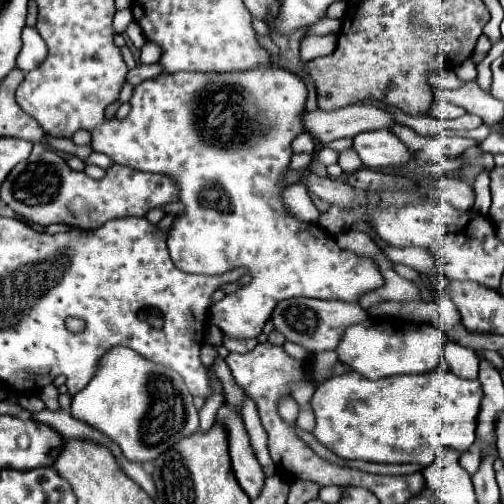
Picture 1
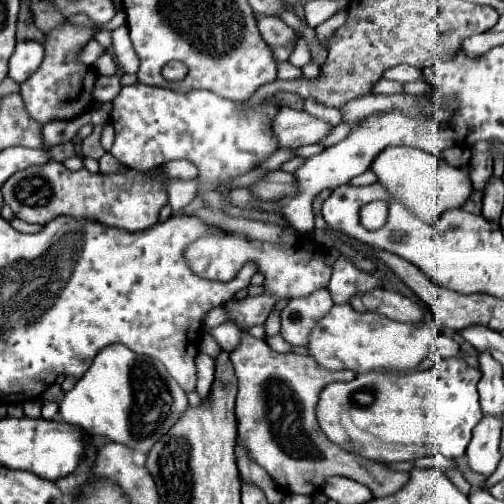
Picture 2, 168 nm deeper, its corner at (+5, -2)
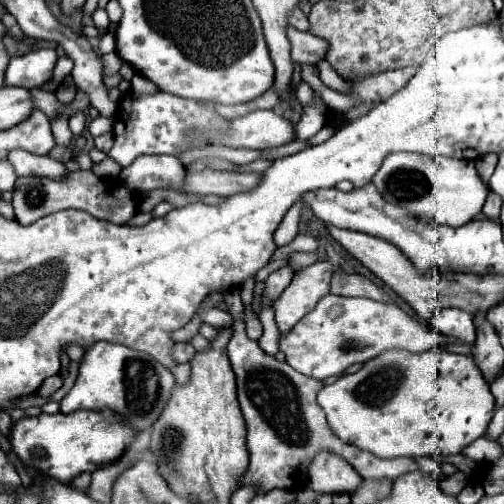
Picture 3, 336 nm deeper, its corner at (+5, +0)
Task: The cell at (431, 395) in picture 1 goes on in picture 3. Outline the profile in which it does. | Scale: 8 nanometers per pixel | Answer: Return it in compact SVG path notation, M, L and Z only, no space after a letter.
M440 349L418 355L408 351L386 351L386 355L378 355L378 359L366 363L358 373L344 375L334 383L324 385L318 393L318 405L324 409L336 437L382 459L456 455L484 435L494 415L494 395L490 393L490 387L486 387L482 371L474 361L466 355L452 355Z

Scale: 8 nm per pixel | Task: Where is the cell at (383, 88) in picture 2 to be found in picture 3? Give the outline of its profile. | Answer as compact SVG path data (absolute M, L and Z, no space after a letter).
M324 59L318 61L318 71L320 71L320 79L322 79L322 83L324 83L326 87L336 89L336 91L340 91L340 93L350 93L350 91L352 91L352 85L350 85L348 81L344 81L342 77L338 77L336 71L334 71Z

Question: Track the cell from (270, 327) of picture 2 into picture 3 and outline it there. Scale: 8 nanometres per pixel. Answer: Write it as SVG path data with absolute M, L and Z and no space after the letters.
M286 265L286 267L282 267L282 269L274 271L274 273L270 273L270 275L268 275L268 279L264 281L262 297L270 299L270 301L274 303L274 301L282 295L282 291L290 285L292 277L294 277L294 271L292 271L292 267L290 267L290 265Z

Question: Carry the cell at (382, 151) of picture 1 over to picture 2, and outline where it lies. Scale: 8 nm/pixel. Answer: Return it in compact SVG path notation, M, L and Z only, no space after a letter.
M388 147L372 163L378 183L386 187L392 199L402 201L406 209L426 223L438 221L446 209L460 209L472 195L472 181L464 167L454 167L442 157L416 147Z

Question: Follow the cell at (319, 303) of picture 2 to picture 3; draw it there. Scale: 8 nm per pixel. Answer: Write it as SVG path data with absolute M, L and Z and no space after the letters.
M316 261L310 267L304 267L298 275L294 275L290 287L280 295L278 303L274 303L276 323L282 335L292 331L292 327L308 315L316 303L330 293L330 279L334 267L328 261Z

